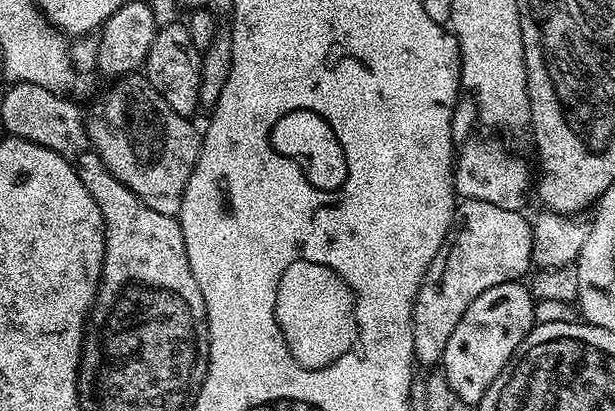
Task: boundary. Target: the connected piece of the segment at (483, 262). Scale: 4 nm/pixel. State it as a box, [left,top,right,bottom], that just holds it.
[414,199,533,369]

